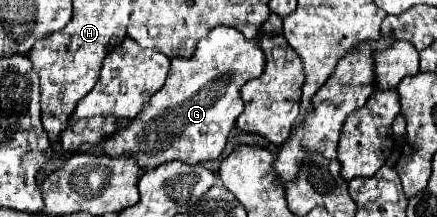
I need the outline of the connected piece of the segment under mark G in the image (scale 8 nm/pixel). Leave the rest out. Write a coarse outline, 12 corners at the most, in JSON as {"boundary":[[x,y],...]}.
{"boundary":[[217,26],[125,128],[77,152],[141,170],[221,156],[261,76]]}

